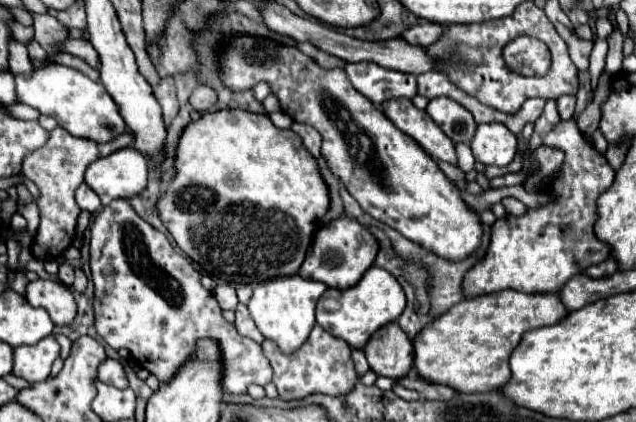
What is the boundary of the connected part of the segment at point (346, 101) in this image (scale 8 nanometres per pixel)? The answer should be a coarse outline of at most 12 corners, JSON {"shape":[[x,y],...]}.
{"shape":[[242,35],[234,91],[268,81],[374,219],[448,261],[478,211],[412,137],[296,47]]}

